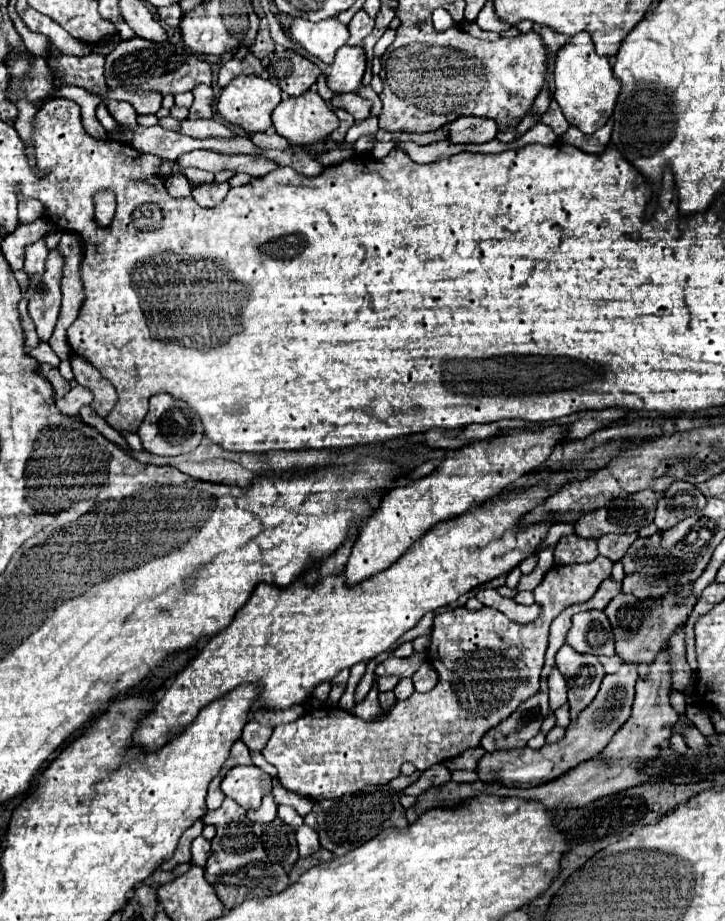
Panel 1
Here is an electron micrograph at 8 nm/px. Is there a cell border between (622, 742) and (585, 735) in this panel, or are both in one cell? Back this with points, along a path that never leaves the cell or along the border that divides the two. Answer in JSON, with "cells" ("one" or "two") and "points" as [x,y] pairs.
{"cells":"two","points":[[602,754],[605,747],[613,740],[615,733],[623,727],[629,720],[629,717]]}

